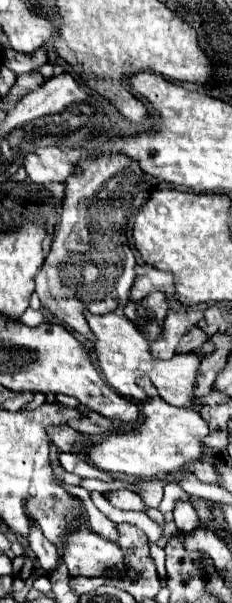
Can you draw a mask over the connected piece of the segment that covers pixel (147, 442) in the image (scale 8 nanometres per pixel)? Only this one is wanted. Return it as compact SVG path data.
M140 379L138 385L150 397L142 403L142 425L130 433L108 435L104 437L104 441L86 449L86 453L90 455L90 463L108 473L126 473L140 479L152 479L178 473L186 465L200 461L204 455L202 441L210 433L208 423L202 419L202 415L198 415L198 411L194 409L182 409L162 401L162 397L156 395L158 391L154 389L154 385L150 385L148 379Z

